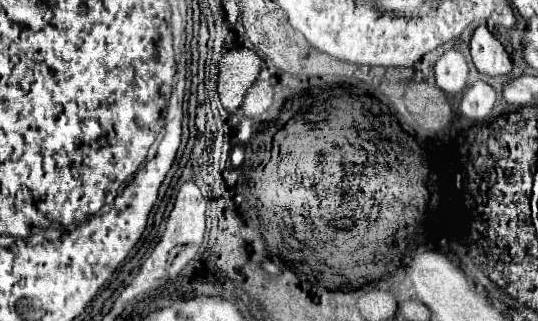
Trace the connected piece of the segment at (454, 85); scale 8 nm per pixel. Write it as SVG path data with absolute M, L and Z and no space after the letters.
M447 50L433 66L435 82L447 94L461 94L467 88L467 62L461 52Z

